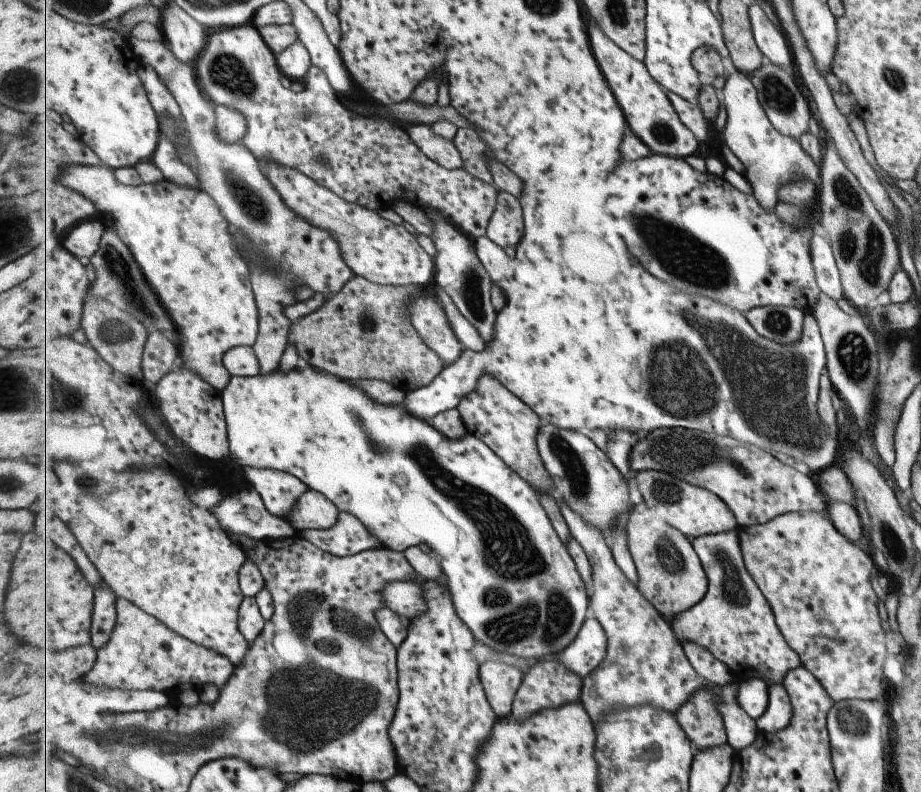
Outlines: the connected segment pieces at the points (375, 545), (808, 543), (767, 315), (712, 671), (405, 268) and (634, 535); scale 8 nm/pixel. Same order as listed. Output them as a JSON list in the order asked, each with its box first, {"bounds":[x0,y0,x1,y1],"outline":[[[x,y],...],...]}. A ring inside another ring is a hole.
[{"bounds":[298,511,382,557],"outline":[[[344,511],[333,529],[308,529],[300,531],[298,536],[314,543],[328,554],[339,557],[382,549],[382,540],[361,519]]]},{"bounds":[738,513,890,701],"outline":[[[788,513],[763,525],[740,528],[738,534],[747,571],[770,603],[787,643],[798,652],[802,666],[822,684],[830,698],[871,701],[887,696],[890,684],[883,676],[886,632],[880,626],[887,614],[869,583],[871,576],[878,576],[874,560],[841,536],[825,514]]]},{"bounds":[746,305,803,345],"outline":[[[782,305],[756,307],[746,318],[759,335],[781,345],[803,339],[803,310]]]},{"bounds":[682,641,737,685],"outline":[[[685,641],[682,646],[686,651],[690,664],[706,680],[717,685],[727,685],[737,681],[736,676],[733,676],[730,669],[703,646],[692,641]]]},{"bounds":[265,163,436,288],"outline":[[[274,163],[265,172],[271,185],[294,214],[337,240],[345,263],[354,275],[367,278],[377,285],[388,286],[424,288],[431,282],[433,272],[436,272],[434,258],[421,248],[412,229],[406,224],[399,226],[385,220],[376,211],[348,202],[299,170]]]},{"bounds":[626,499,708,624],"outline":[[[637,499],[635,506],[627,516],[626,532],[628,533],[628,546],[635,562],[638,573],[638,588],[643,597],[651,602],[652,606],[671,624],[676,617],[694,609],[699,602],[702,602],[708,592],[708,577],[703,567],[702,559],[695,551],[695,542],[687,537],[681,530],[670,526],[663,519],[650,502],[645,499]]]}]

